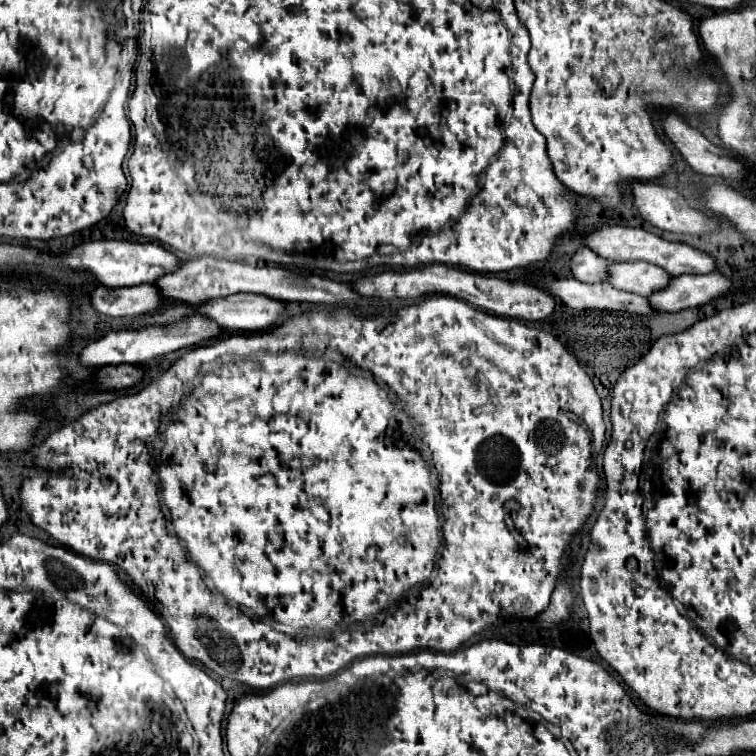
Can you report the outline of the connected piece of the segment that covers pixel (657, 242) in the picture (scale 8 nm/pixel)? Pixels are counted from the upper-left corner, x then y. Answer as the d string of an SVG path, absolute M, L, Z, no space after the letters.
M613 225L613 227L603 227L597 231L591 231L583 237L583 245L607 261L647 261L647 263L653 263L653 265L665 269L673 277L683 275L683 273L711 273L711 271L715 271L713 257L709 257L685 243L669 243L669 241L657 237L655 233L649 233L643 229L633 229L633 227Z

